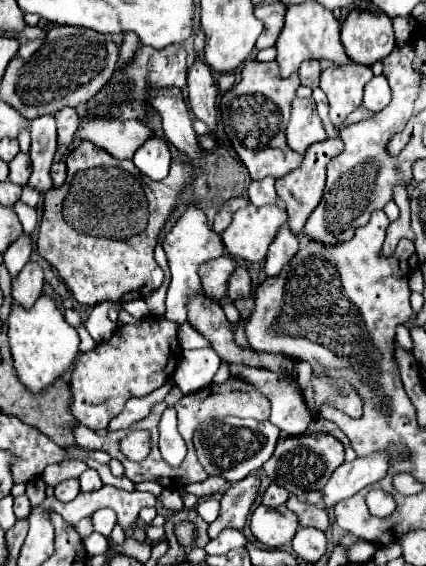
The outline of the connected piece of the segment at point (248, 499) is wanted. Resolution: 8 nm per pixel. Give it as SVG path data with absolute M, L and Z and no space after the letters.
M250 474L248 478L232 484L224 496L222 496L222 506L220 506L220 516L210 524L208 534L210 538L216 538L224 528L236 528L242 530L250 512L250 506L258 494L260 480L258 476Z

